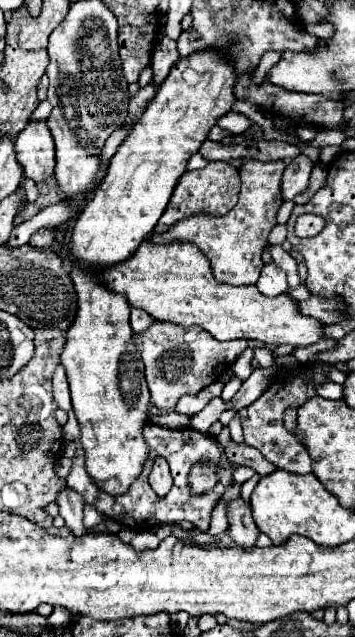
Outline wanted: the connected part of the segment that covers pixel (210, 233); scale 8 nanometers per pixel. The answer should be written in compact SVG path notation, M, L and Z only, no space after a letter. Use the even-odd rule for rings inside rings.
M248 160L242 170L242 186L240 186L240 198L238 204L222 218L208 216L208 214L196 214L188 216L176 226L172 226L166 234L154 234L152 242L156 244L170 244L174 240L188 240L196 244L202 254L210 260L212 274L216 280L224 284L254 284L262 270L262 250L268 246L268 234L272 226L276 226L276 212L282 204L280 194L280 178L286 164L282 160L278 162L256 162Z

